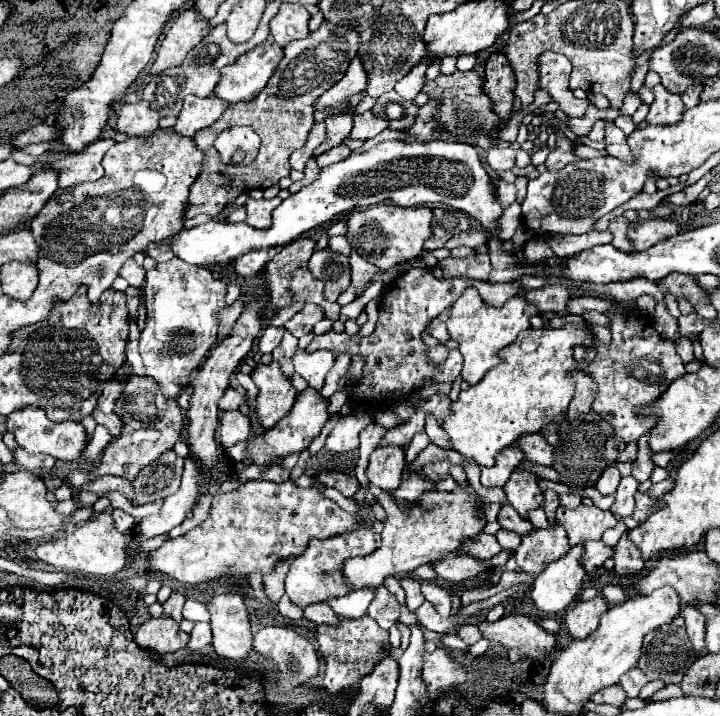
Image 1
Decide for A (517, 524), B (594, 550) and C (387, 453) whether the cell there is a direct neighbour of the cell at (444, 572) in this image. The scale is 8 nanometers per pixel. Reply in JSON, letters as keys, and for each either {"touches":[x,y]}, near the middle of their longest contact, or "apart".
{"A":"apart","B":"apart","C":"apart"}

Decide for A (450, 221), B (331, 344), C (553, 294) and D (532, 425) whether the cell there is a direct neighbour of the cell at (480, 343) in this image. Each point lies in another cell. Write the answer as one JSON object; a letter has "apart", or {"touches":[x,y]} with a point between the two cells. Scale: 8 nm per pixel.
{"A":"apart","B":{"touches":[484,299]},"C":{"touches":[531,303]},"D":{"touches":[500,356]}}

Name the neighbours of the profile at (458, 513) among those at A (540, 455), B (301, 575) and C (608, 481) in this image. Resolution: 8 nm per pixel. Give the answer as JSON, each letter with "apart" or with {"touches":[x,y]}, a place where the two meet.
{"A":"apart","B":{"touches":[343,563]},"C":"apart"}

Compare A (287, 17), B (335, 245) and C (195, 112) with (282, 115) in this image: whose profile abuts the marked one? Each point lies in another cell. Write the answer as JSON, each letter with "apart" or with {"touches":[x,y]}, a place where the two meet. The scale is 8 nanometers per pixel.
{"A":{"touches":[296,39]},"B":"apart","C":{"touches":[214,122]}}

